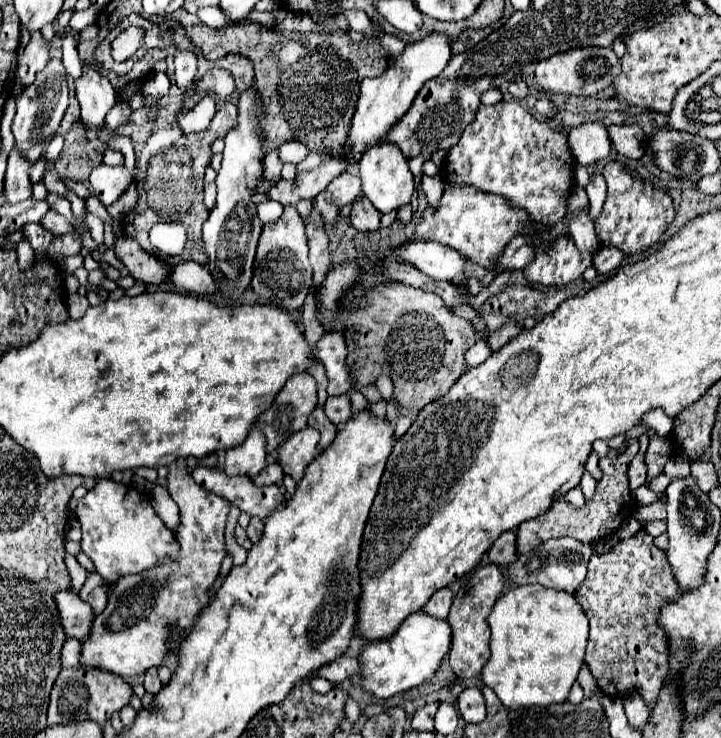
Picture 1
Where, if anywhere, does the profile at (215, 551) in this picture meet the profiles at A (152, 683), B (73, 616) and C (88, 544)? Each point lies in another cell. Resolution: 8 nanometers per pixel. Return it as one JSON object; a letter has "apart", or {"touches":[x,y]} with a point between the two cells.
{"A":{"touches":[148,669]},"B":{"touches":[90,628]},"C":{"touches":[153,565]}}

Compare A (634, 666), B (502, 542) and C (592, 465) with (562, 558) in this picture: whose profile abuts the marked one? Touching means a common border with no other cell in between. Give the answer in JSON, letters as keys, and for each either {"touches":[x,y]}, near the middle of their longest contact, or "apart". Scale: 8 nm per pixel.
{"A":{"touches":[586,573]},"B":{"touches":[512,562]},"C":"apart"}

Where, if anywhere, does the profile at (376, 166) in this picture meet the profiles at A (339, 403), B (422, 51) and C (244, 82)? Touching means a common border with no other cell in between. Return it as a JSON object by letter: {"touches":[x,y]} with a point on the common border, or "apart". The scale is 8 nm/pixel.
{"A":"apart","B":{"touches":[364,150]},"C":"apart"}

